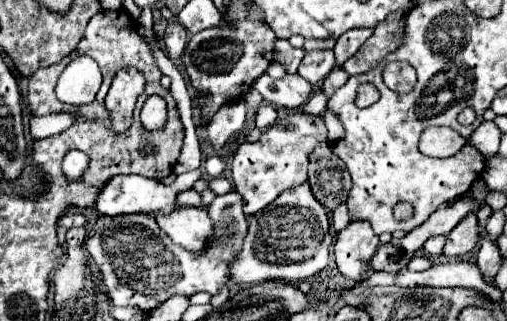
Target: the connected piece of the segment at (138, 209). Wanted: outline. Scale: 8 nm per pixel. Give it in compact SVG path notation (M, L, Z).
M198 168L188 172L188 174L184 173L178 176L170 185L163 185L163 183L159 183L155 179L147 179L147 177L141 177L141 175L119 175L117 179L111 179L105 185L105 191L101 191L95 207L97 207L97 211L101 215L109 215L109 217L131 215L131 213L143 213L143 215L153 215L153 217L157 213L167 215L167 213L171 213L175 209L177 192L192 189L193 184L197 179L201 178L201 175L201 170Z

